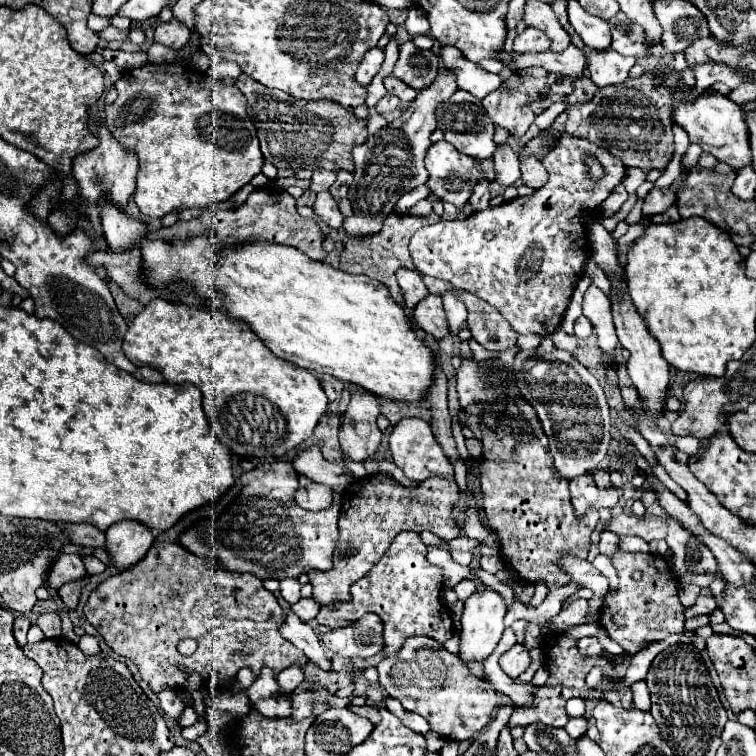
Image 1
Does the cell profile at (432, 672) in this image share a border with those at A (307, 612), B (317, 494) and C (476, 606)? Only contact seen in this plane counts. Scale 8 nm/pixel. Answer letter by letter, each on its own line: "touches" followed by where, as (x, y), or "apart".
A: apart
B: apart
C: touches (461, 658)

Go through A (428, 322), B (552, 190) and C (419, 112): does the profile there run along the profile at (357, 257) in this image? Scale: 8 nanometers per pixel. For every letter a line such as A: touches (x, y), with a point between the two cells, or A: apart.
A: touches (413, 316)
B: touches (410, 255)
C: touches (373, 233)

